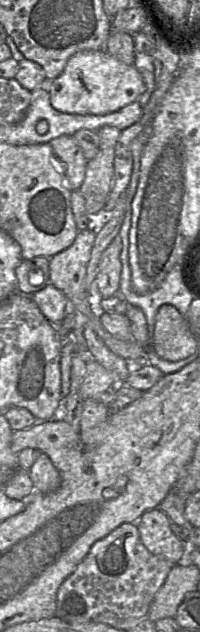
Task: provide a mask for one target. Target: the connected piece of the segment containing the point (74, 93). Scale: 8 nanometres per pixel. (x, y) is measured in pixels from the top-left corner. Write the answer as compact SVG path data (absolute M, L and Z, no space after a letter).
M83 50L73 54L62 73L47 83L50 103L70 114L105 115L140 99L146 86L134 64L125 64L105 50Z

